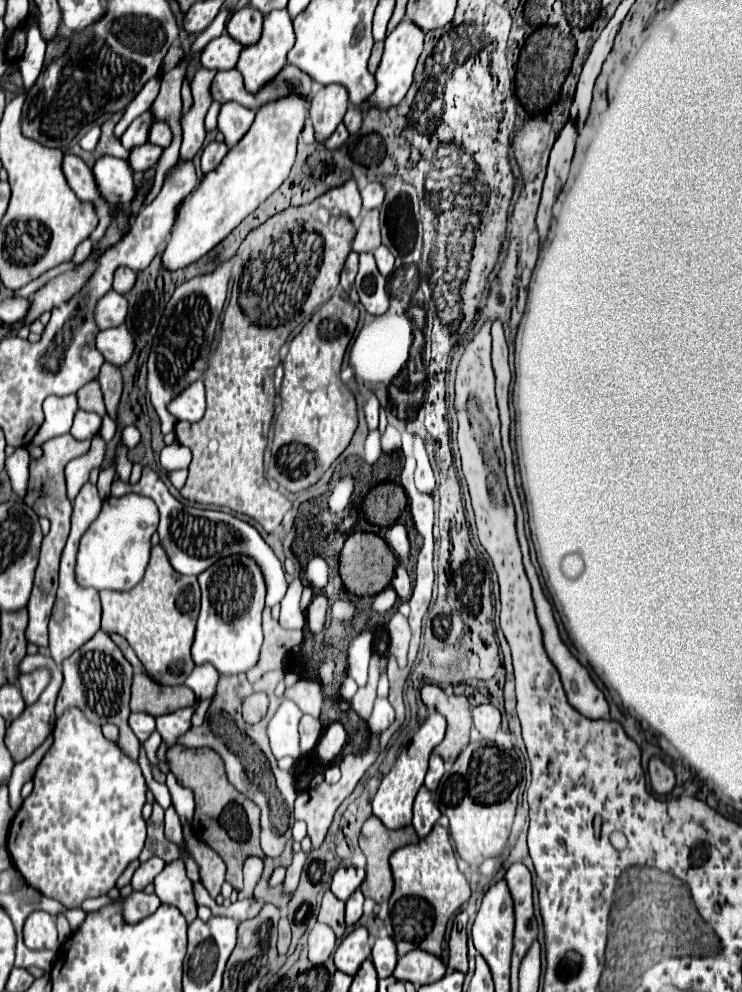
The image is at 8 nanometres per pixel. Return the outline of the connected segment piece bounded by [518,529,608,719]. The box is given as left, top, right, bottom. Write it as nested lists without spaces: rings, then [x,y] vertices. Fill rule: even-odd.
[[[518,529],[518,537],[520,537],[522,553],[524,553],[524,567],[526,567],[530,585],[532,585],[532,597],[534,597],[534,601],[536,601],[536,615],[538,615],[540,627],[544,629],[544,647],[548,649],[548,657],[552,657],[552,663],[556,665],[556,669],[558,669],[558,673],[560,673],[560,677],[562,677],[562,683],[564,683],[568,701],[572,703],[572,707],[576,707],[580,713],[584,713],[584,715],[590,717],[590,719],[608,717],[608,703],[606,703],[604,693],[596,687],[596,683],[592,681],[588,669],[586,669],[586,667],[572,655],[572,651],[568,649],[568,645],[566,645],[566,643],[562,641],[562,637],[560,637],[558,623],[556,623],[556,619],[554,619],[554,609],[552,609],[550,601],[546,599],[546,595],[544,595],[544,591],[542,591],[542,585],[540,585],[540,579],[538,579],[538,573],[536,573],[532,561],[530,561],[530,549],[528,549],[528,539],[526,539],[524,529]]]

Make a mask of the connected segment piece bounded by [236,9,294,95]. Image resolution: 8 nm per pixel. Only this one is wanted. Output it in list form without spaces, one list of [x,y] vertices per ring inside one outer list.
[[[272,11],[264,17],[264,33],[260,37],[260,41],[256,45],[244,47],[242,55],[240,55],[240,63],[236,65],[236,69],[240,67],[240,73],[244,77],[244,85],[248,89],[248,93],[256,95],[264,85],[268,85],[272,79],[278,77],[278,73],[284,69],[286,65],[286,55],[288,51],[294,47],[294,31],[292,31],[292,21],[288,17],[288,11]]]

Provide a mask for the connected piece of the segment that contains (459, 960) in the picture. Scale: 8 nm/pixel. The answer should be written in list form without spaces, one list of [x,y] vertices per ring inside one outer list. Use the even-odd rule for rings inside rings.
[[[460,912],[453,923],[448,941],[449,960],[448,967],[466,973],[468,971],[468,935],[466,932],[469,916],[466,912]]]

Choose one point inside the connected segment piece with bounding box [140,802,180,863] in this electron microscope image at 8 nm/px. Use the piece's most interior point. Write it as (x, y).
(156, 844)

